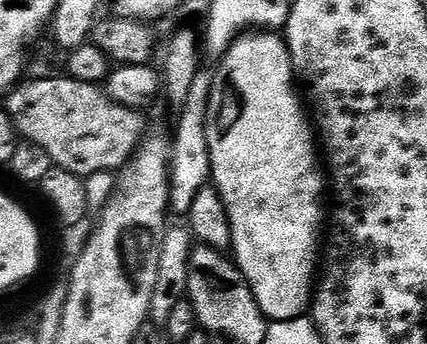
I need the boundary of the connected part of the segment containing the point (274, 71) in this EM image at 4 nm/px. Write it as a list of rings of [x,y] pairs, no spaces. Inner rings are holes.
[[[242,33],[218,58],[222,59],[212,68],[212,79],[207,84],[205,139],[209,151],[208,178],[211,183],[213,179],[212,190],[220,199],[229,224],[228,246],[233,247],[235,270],[247,284],[249,294],[266,320],[286,323],[289,319],[302,318],[311,301],[315,267],[309,262],[312,259],[314,262],[319,247],[317,226],[323,223],[323,175],[319,170],[315,139],[307,126],[303,103],[291,78],[284,42],[269,34],[273,33]]]

